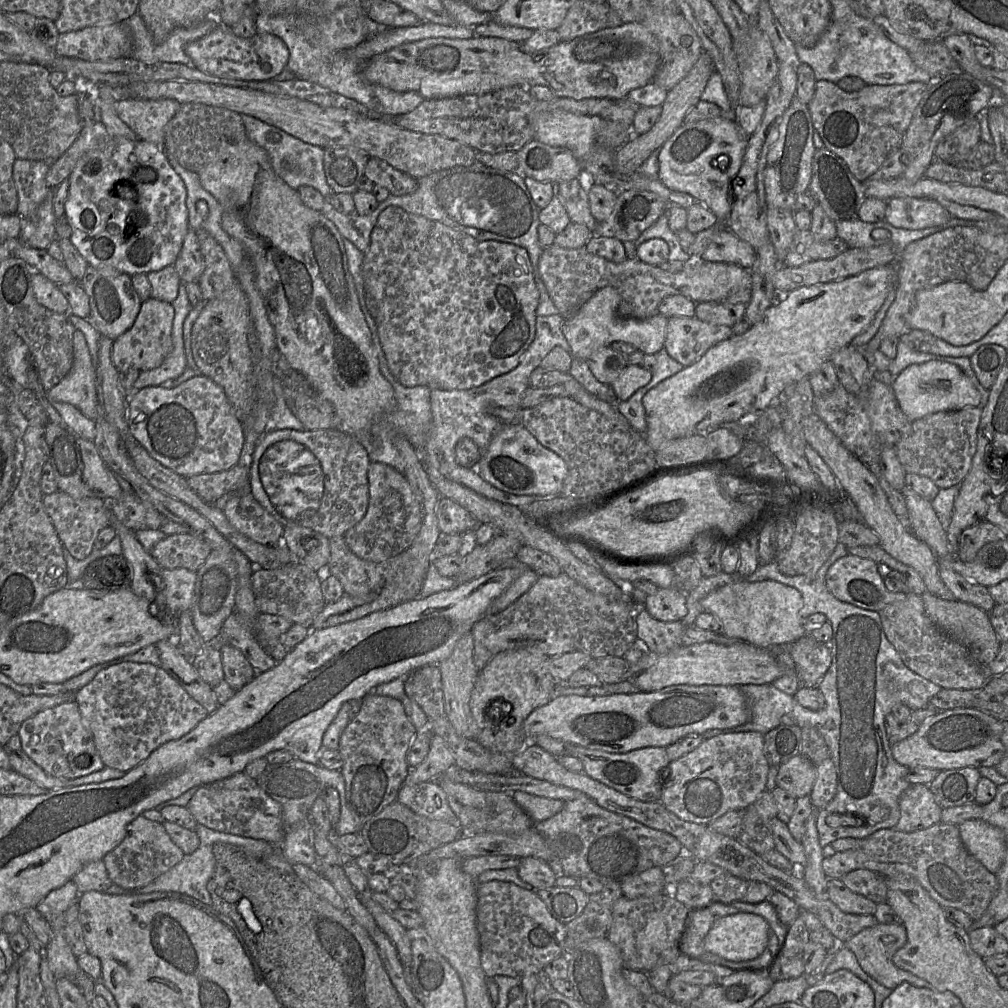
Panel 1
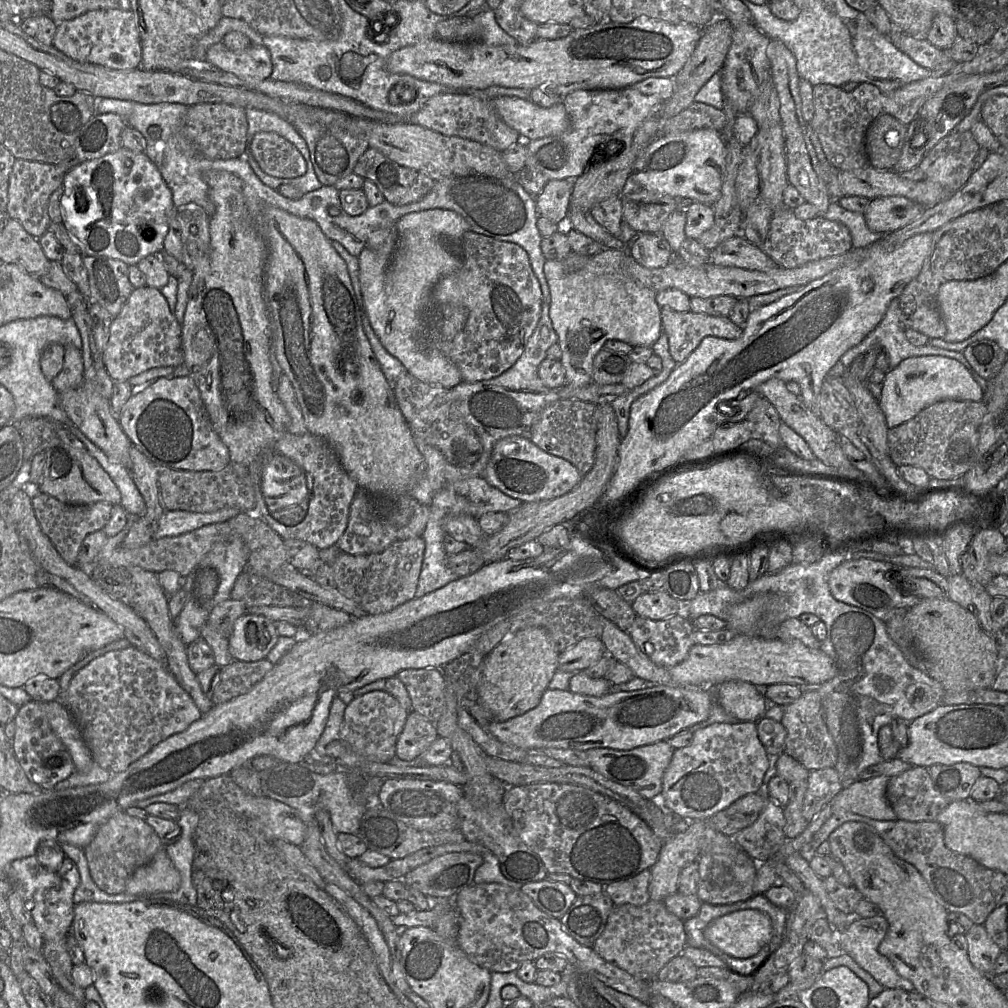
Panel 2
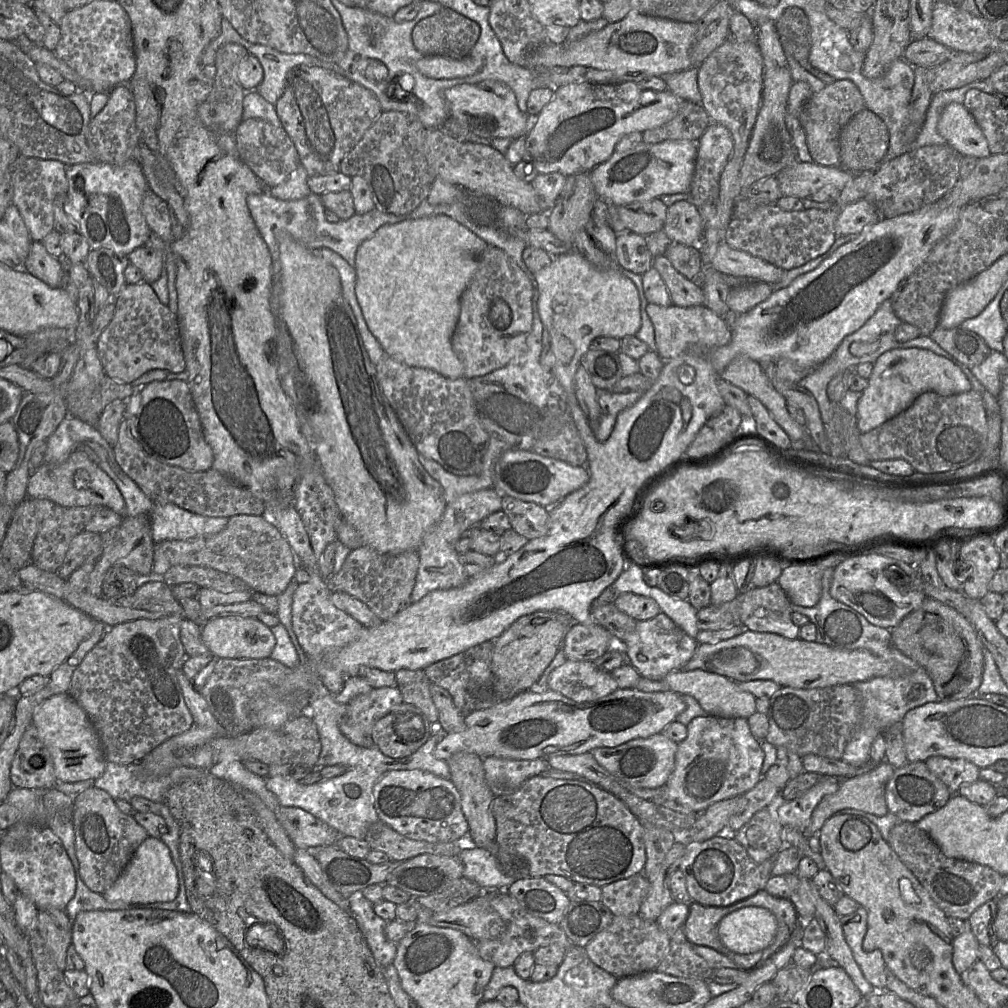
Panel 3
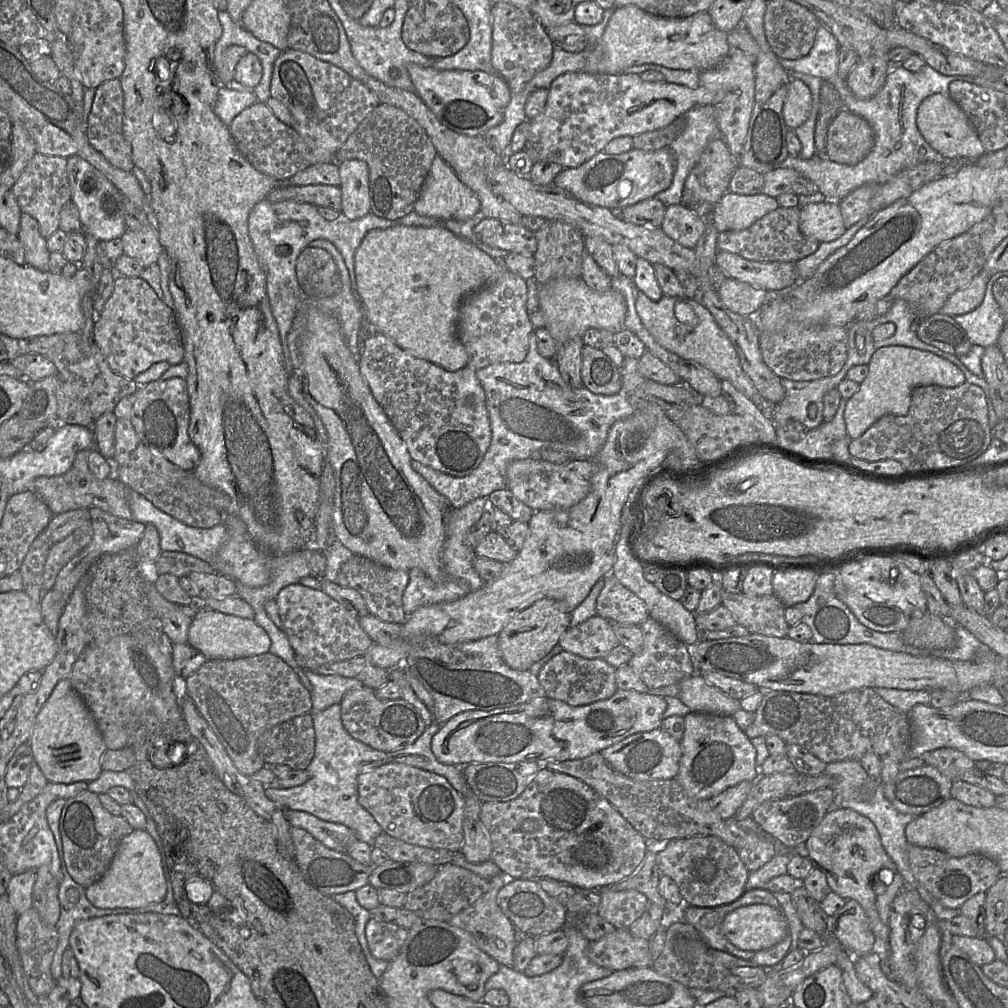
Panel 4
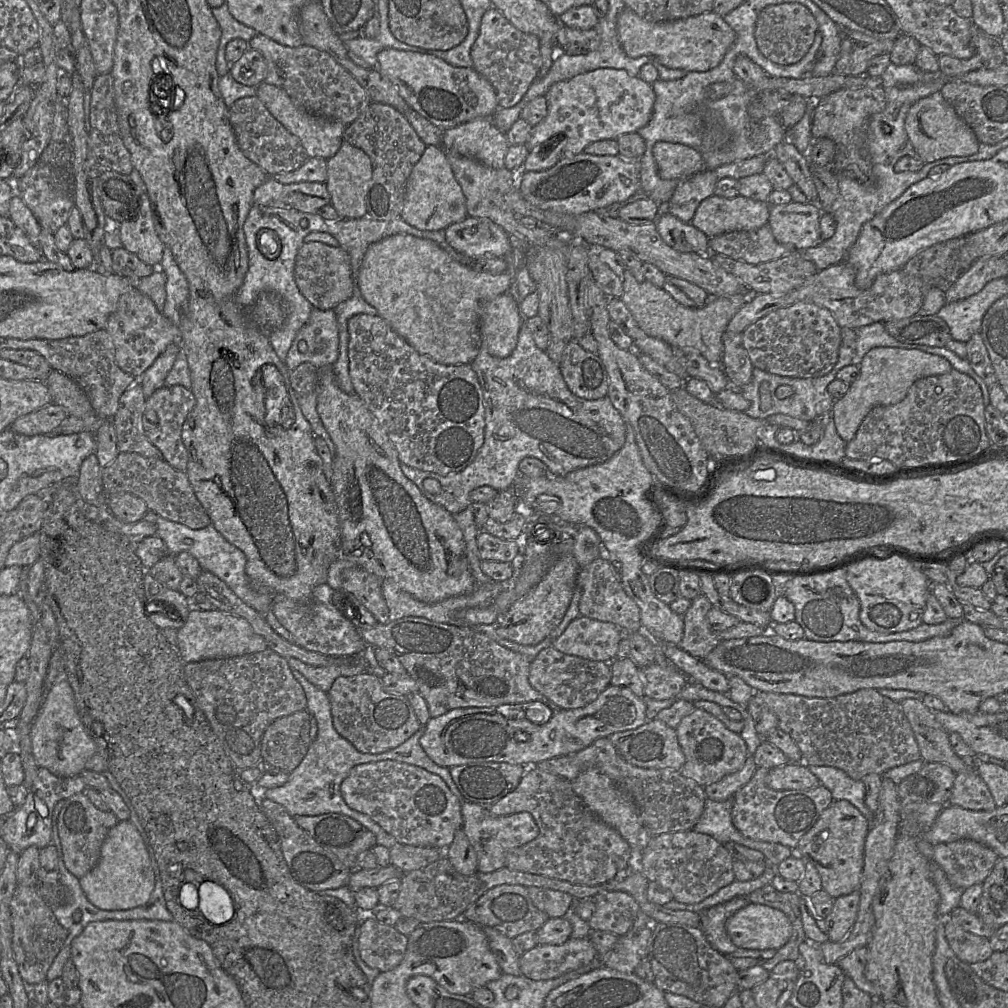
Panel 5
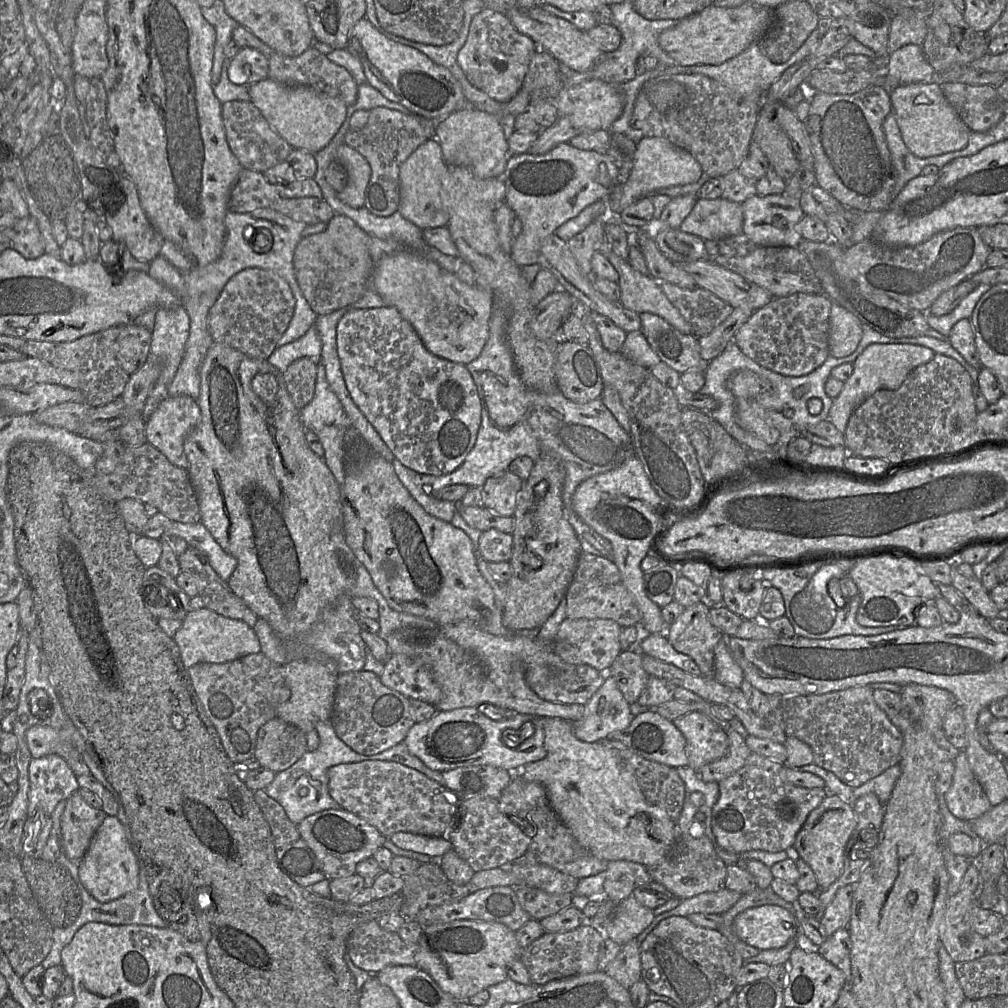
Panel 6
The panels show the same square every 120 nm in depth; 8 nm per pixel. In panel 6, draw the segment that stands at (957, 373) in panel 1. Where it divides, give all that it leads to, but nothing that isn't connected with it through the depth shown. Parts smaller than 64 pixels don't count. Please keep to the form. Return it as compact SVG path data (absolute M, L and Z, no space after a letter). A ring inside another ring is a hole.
M870 344L853 362L853 373L833 400L827 420L841 433L845 433L851 414L861 403L880 389L897 390L913 369L931 361L934 355L934 351L920 345Z

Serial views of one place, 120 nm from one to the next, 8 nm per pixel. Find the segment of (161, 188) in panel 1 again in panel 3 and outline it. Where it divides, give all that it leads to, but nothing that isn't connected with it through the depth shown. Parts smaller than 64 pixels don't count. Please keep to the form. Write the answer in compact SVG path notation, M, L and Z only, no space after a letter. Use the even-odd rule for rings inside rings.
M135 159L121 165L83 162L74 164L65 174L68 188L64 211L91 249L107 248L128 256L136 248L145 245L152 231L141 207L144 195L150 188L141 164ZM78 175L83 178L82 188L77 186Z

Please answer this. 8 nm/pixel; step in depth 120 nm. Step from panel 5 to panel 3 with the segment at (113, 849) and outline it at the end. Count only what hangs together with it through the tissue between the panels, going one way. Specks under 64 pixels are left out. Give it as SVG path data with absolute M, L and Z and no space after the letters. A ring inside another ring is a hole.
M147 837L137 848L116 882L102 895L108 902L154 903L174 900L179 892L179 878L170 849L159 839Z

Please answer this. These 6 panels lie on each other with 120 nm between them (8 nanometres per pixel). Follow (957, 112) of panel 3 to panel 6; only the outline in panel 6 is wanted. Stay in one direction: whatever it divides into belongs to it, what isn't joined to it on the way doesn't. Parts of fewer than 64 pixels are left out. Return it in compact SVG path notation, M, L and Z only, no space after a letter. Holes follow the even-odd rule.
M922 82L897 86L890 91L902 138L908 149L920 158L961 150L968 144L970 129L945 98L940 84Z

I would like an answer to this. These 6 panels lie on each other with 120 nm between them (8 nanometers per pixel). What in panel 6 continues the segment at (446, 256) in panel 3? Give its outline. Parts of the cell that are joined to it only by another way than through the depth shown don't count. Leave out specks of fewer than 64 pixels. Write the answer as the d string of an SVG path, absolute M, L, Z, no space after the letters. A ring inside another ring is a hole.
M378 242L374 245L372 254L372 274L369 280L369 288L373 288L384 300L385 306L395 307L401 316L409 322L415 329L426 349L433 355L455 362L467 365L475 360L481 353L489 337L489 317L493 304L492 296L489 291L476 285L468 285L460 281L454 273L442 269L437 263L430 261L401 242Z

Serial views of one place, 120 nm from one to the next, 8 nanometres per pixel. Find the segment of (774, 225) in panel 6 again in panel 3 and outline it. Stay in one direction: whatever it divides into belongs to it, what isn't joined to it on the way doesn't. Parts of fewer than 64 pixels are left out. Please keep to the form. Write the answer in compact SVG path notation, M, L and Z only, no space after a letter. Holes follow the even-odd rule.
M861 199L839 208L835 221L835 233L837 237L849 234L858 235L866 226L874 224L882 218L873 204Z

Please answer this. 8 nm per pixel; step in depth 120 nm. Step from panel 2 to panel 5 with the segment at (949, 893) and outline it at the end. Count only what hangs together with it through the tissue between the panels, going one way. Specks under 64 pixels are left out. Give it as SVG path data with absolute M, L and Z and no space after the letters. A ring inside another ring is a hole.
M961 839L934 845L932 861L942 868L953 886L964 890L975 884L982 885L998 858L986 845Z

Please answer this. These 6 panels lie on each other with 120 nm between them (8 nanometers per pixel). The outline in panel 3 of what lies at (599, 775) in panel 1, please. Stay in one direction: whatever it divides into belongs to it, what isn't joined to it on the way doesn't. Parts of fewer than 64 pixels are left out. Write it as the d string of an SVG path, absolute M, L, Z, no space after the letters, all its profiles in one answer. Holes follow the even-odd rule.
M662 733L647 738L636 738L616 747L599 747L590 751L596 761L612 776L633 787L658 788L669 780L674 766L678 744Z

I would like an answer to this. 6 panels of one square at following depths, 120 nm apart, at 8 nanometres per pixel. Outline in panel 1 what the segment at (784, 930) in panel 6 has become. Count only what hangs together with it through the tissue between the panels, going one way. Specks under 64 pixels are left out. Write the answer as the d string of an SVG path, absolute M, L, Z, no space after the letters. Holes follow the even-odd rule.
M753 913L718 919L704 939L704 949L726 960L742 962L759 957L770 939L767 921Z

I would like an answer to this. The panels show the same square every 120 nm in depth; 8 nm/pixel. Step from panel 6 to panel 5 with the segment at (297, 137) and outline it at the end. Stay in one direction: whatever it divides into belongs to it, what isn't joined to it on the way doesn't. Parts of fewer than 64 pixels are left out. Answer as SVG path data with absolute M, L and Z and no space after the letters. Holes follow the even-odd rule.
M266 82L256 87L257 97L268 111L293 135L297 136L309 157L321 157L326 160L333 157L343 143L346 126L336 120L314 115L297 105L285 90Z

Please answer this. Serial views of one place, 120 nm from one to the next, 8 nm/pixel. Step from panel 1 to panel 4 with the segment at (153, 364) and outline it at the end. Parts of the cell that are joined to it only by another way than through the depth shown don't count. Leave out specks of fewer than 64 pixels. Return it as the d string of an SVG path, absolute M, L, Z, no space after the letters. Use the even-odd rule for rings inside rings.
M116 276L114 290L96 317L94 343L110 368L130 380L155 363L168 362L173 366L184 361L182 334L175 311L140 277Z

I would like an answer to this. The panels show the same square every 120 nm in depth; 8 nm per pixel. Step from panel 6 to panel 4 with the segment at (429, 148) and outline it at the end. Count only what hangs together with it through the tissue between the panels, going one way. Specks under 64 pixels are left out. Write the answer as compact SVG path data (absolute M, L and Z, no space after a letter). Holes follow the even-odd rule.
M437 155L414 204L413 211L422 216L462 221L473 217L479 209L480 201L475 192L457 177L440 155Z

